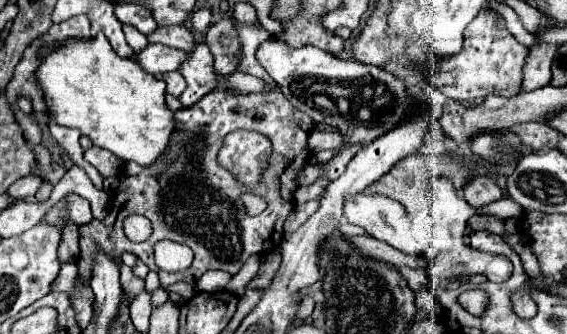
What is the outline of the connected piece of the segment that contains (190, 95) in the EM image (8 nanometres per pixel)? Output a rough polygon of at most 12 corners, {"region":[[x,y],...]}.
{"region":[[199,42],[179,72],[187,90],[179,96],[191,106],[217,86],[213,56]]}

